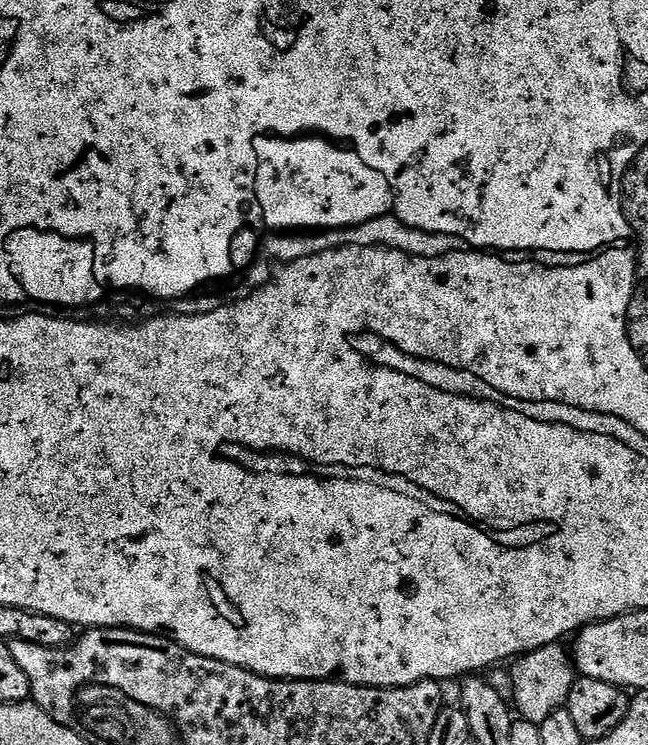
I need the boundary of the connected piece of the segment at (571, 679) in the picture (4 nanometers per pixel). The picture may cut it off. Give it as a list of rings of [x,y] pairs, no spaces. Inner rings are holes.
[[[563,643],[547,644],[533,652],[524,653],[511,665],[510,700],[519,719],[541,724],[546,722],[546,718],[550,718],[550,714],[554,714],[554,710],[567,705],[568,695],[578,679],[578,673],[569,649],[564,647]]]

